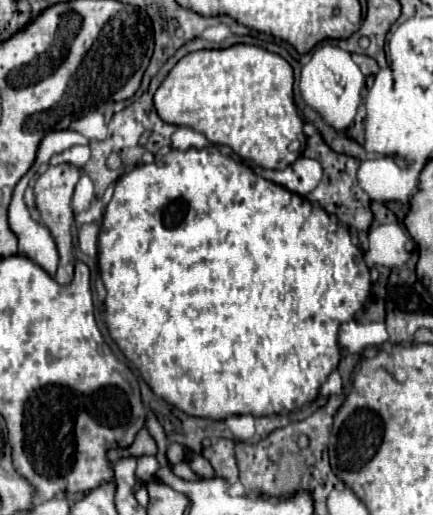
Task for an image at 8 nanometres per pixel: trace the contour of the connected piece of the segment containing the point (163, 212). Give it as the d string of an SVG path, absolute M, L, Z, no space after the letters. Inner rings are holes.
M216 147L188 151L172 149L154 163L140 165L124 173L116 183L114 195L104 213L102 235L98 239L98 261L100 277L106 287L104 321L112 341L140 371L142 379L158 397L188 415L204 419L226 419L230 415L262 417L292 411L314 401L320 385L340 361L338 327L344 321L354 319L354 315L372 299L370 271L364 263L362 251L350 241L348 229L340 229L336 223L332 223L324 209L314 207L308 199L290 193L272 181L256 177L250 167L244 167L232 157L222 155Z

